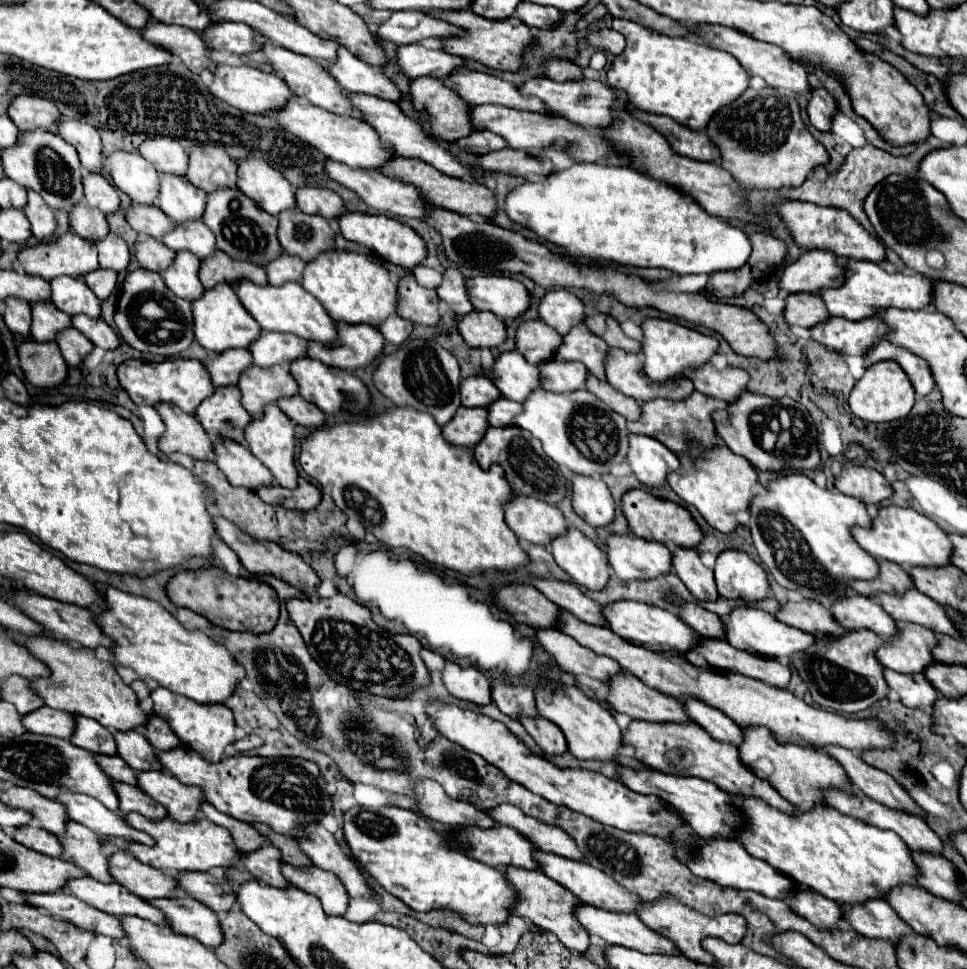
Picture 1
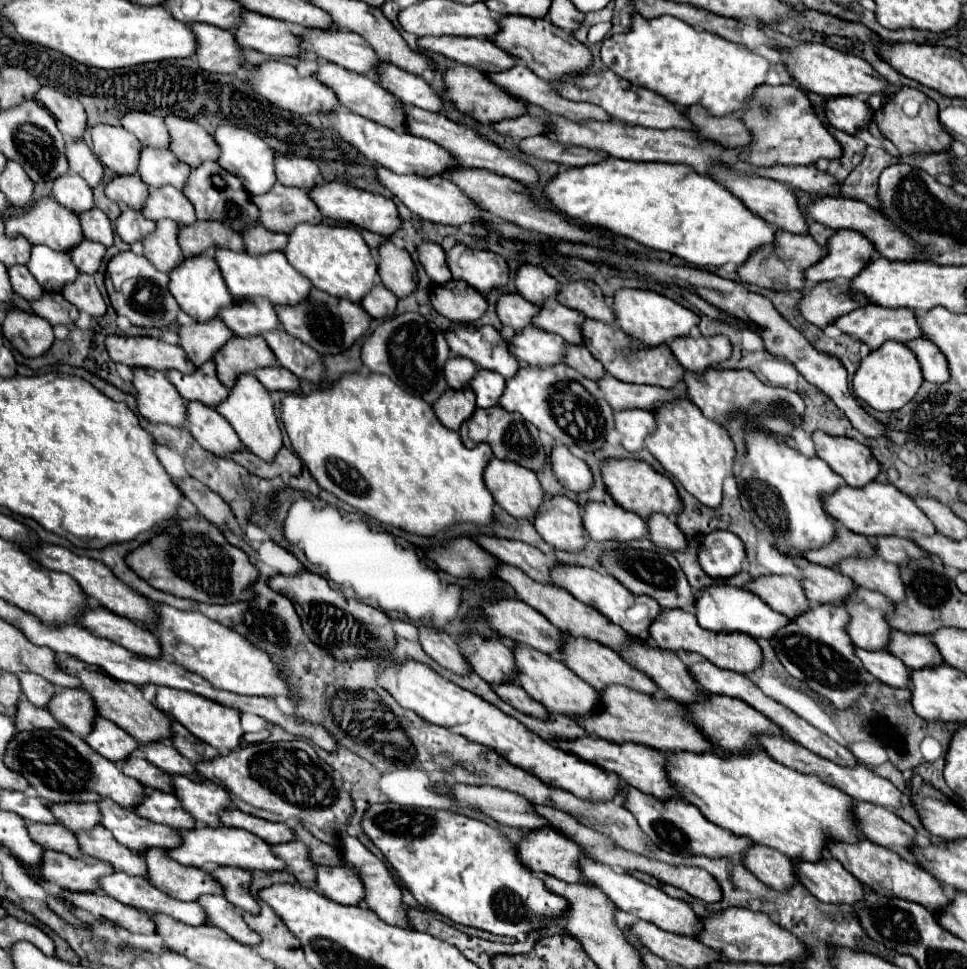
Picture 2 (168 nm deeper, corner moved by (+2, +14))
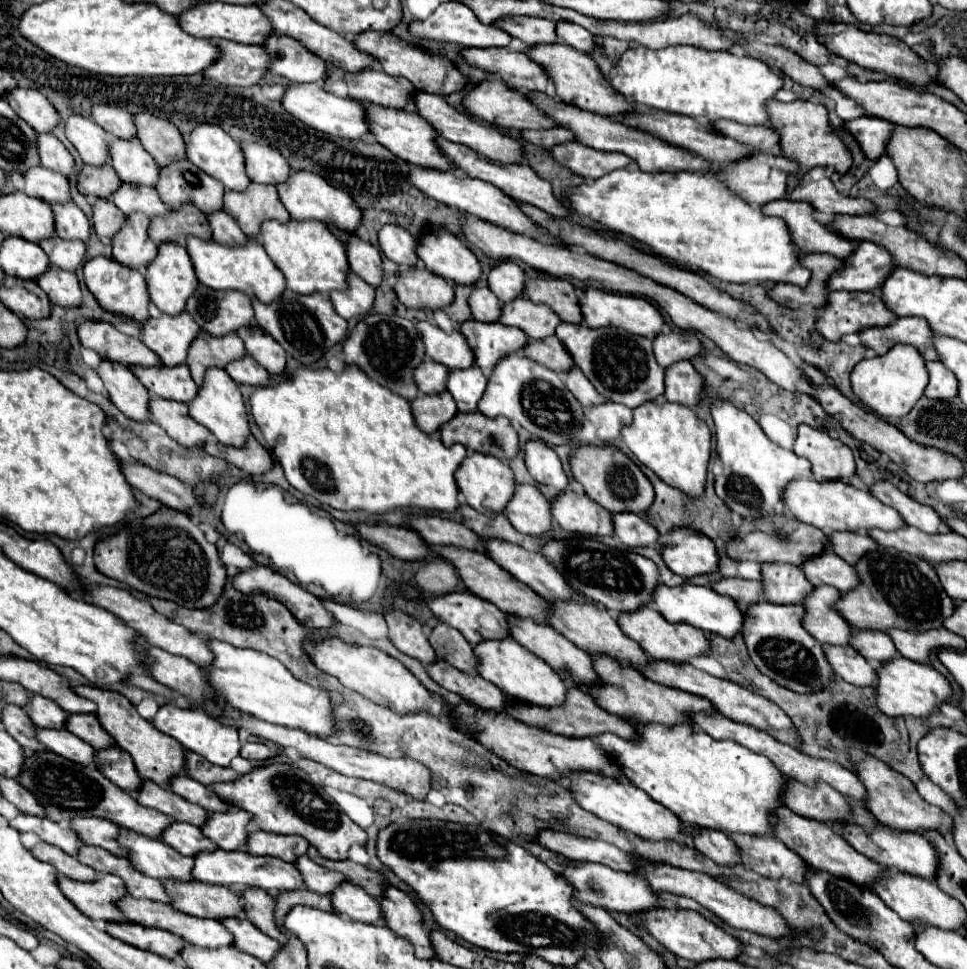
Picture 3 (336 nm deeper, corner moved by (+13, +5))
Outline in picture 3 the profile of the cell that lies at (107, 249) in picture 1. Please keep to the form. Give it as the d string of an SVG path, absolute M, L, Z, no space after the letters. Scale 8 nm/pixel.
M73 201L51 205L51 211L55 217L55 233L61 239L81 239L81 241L89 239L91 231L89 221Z

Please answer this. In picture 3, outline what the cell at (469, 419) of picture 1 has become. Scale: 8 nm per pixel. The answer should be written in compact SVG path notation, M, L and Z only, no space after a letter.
M449 391L437 395L421 395L411 401L411 411L417 427L423 433L437 433L445 421L457 413L457 405Z

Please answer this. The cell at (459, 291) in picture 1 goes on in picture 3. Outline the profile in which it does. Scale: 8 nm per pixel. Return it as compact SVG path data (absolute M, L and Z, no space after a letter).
M383 225L379 229L379 247L381 251L395 261L401 269L415 267L417 255L415 255L417 241L411 237L411 233L399 225Z

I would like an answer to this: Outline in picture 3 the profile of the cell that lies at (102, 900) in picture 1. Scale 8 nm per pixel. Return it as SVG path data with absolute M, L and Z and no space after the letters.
M125 897L123 901L119 901L119 909L129 917L129 921L171 931L171 933L183 937L185 941L189 941L191 945L199 945L199 947L205 947L205 949L219 949L219 947L225 947L225 945L233 945L233 935L221 923L217 923L217 921L205 921L205 919L199 919L199 917L189 917L189 915L173 909L167 903Z

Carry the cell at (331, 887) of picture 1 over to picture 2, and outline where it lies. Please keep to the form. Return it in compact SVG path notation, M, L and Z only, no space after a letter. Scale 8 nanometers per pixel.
M316 866L314 888L338 904L356 906L364 898L364 888L358 874L340 866Z

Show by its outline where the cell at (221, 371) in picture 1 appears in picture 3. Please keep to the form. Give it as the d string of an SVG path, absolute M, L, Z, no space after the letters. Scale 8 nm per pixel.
M187 311L179 315L161 313L159 317L149 317L141 325L141 341L169 367L185 363L189 345L197 335L199 325Z

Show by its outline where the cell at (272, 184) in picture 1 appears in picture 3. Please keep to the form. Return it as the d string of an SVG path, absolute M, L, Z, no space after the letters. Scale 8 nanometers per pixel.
M197 125L187 137L185 137L185 151L187 159L195 163L201 171L211 175L213 179L221 181L225 189L231 191L245 191L247 185L251 183L247 173L245 173L245 163L243 163L243 151L237 141L233 141L223 129L217 129L217 125Z

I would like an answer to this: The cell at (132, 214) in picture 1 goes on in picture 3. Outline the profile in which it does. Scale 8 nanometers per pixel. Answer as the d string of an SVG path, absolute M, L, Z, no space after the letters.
M83 165L83 169L77 173L77 189L83 193L89 201L95 197L109 197L117 185L121 185L121 179L117 177L115 169L111 165Z

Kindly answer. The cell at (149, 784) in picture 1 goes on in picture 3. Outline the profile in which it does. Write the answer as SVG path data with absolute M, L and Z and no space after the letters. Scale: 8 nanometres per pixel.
M231 807L227 813L209 813L205 827L201 829L215 845L225 851L245 849L249 839L251 817L243 809Z

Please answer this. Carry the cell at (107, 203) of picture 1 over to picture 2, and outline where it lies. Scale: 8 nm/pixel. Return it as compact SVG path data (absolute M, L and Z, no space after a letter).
M84 140L68 142L66 144L66 156L68 156L70 170L76 172L78 176L82 176L92 188L102 184L102 180L104 180L104 166L92 154L92 150L86 146Z

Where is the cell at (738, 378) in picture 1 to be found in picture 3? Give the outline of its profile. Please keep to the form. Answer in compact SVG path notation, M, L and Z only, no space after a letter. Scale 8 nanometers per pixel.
M659 333L653 337L653 353L661 367L669 367L701 353L701 343L693 333Z

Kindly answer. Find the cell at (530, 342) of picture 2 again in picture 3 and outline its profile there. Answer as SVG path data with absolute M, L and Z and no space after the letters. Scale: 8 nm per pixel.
M465 321L459 325L461 335L465 335L473 355L475 365L483 369L483 373L491 371L497 361L517 349L523 349L527 343L527 335L517 327L505 327L501 323L481 323L481 321Z

